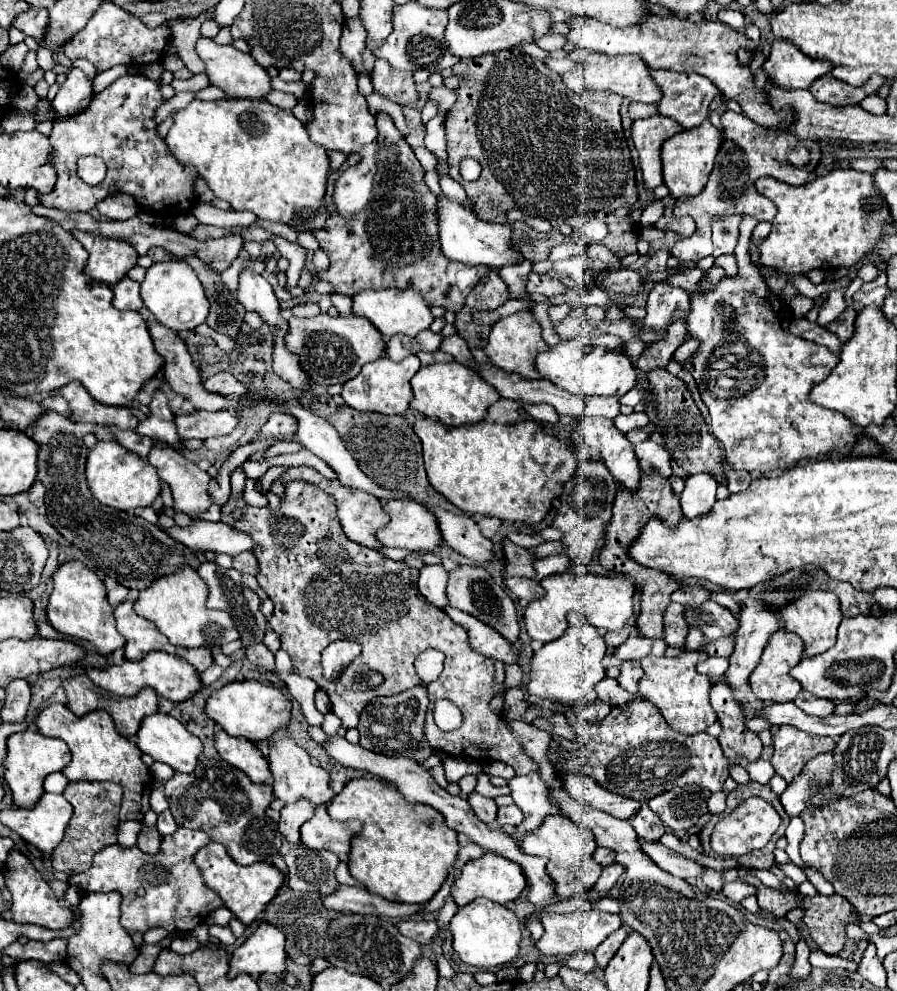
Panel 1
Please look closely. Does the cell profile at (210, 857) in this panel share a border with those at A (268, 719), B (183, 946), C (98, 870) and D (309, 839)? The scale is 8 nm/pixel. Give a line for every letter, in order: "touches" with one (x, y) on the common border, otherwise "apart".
A: apart
B: apart
C: touches (204, 878)
D: apart

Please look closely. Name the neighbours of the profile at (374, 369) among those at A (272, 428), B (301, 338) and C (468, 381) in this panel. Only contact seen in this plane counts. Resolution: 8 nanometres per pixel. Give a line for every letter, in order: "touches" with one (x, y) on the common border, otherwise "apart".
A: apart
B: touches (362, 367)
C: touches (411, 385)

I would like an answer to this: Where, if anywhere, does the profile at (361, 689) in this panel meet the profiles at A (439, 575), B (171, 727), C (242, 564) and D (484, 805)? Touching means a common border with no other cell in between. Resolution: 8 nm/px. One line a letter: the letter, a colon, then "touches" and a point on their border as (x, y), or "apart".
A: touches (423, 595)
B: apart
C: touches (258, 562)
D: apart

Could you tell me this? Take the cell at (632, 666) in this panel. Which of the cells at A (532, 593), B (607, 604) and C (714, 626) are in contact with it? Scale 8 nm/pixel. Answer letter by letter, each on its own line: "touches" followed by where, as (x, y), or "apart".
A: apart
B: apart
C: apart

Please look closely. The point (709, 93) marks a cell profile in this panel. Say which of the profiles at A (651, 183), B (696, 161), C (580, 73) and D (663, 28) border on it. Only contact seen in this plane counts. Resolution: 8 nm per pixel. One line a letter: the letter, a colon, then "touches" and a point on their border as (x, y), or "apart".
A: touches (672, 119)
B: touches (696, 126)
C: touches (656, 85)
D: touches (690, 72)

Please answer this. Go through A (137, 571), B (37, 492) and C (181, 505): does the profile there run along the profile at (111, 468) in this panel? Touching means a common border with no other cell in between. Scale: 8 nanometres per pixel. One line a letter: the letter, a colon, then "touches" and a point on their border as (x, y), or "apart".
A: touches (92, 492)
B: apart
C: touches (154, 467)

